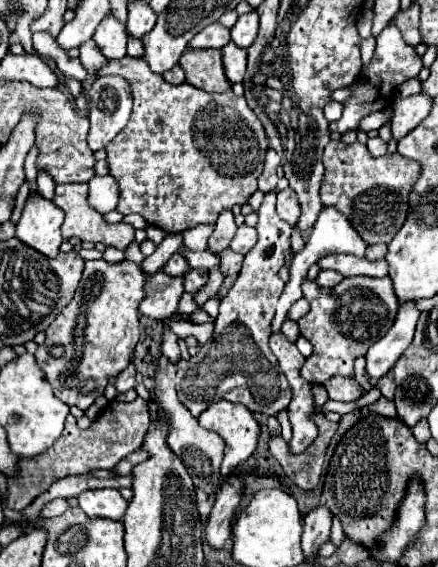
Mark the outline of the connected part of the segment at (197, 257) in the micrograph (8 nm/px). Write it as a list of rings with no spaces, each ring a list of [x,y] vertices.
[[[180,246],[178,252],[188,260],[190,268],[206,268],[206,270],[210,270],[212,266],[220,264],[220,258],[216,254],[212,254],[212,252],[208,252],[208,250],[204,250],[204,252],[190,252],[184,246]]]

